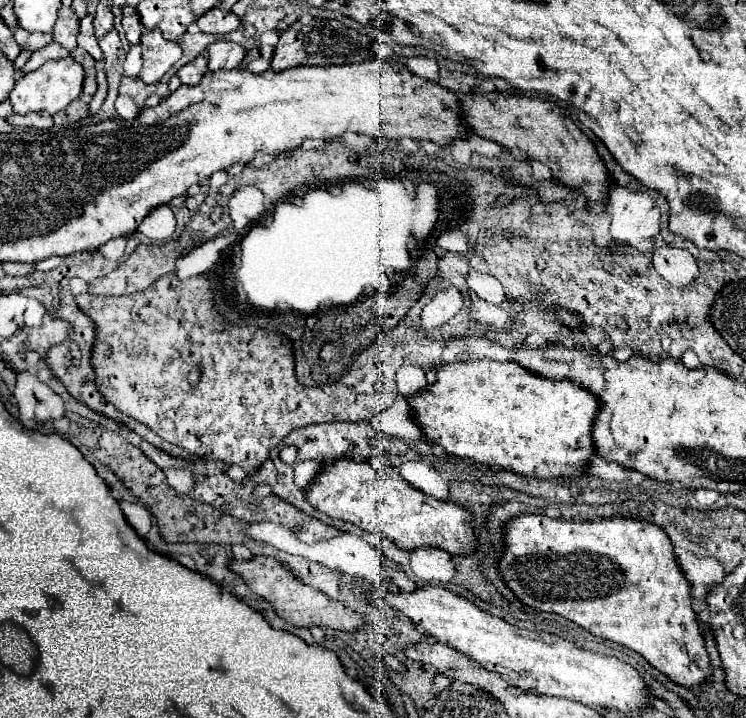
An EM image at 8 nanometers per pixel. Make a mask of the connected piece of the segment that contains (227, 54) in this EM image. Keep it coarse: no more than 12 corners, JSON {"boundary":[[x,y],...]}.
{"boundary":[[237,43],[209,45],[209,69],[235,69],[247,51]]}

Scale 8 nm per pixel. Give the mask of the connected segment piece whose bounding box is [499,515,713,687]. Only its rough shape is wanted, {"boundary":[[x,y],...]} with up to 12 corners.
{"boundary":[[521,515],[499,561],[525,603],[713,669],[691,583],[649,521]]}

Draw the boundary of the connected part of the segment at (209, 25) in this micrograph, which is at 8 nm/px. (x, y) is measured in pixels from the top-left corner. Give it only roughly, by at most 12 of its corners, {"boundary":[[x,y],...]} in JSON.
{"boundary":[[219,7],[207,11],[197,25],[203,33],[237,31],[241,19]]}

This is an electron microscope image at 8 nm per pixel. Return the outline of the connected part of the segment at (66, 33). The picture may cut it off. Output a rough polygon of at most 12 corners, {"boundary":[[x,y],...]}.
{"boundary":[[71,7],[59,9],[53,41],[73,51],[79,19]]}

